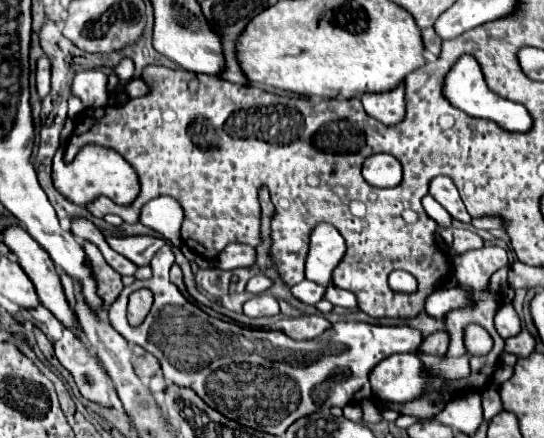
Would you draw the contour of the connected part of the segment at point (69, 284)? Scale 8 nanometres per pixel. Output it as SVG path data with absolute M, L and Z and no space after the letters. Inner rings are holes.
M61 273L60 274L60 278L61 278L61 282L62 282L62 286L64 288L64 294L66 295L66 298L68 300L68 303L70 304L70 307L72 308L72 310L74 310L74 313L76 314L75 311L75 282L74 279L72 279L70 276L68 276L65 273Z

